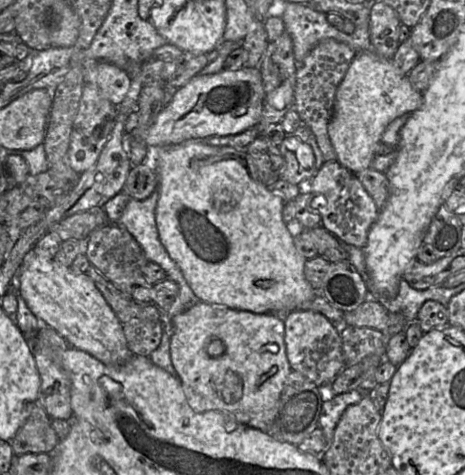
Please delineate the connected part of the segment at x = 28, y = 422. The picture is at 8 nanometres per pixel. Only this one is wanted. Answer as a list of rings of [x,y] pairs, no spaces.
[[[35,405],[9,442],[15,457],[28,453],[52,453],[58,441],[51,419],[39,405]]]

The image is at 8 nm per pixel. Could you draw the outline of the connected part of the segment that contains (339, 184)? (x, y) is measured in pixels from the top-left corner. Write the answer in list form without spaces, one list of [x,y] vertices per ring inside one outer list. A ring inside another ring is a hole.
[[[337,160],[325,162],[304,187],[312,194],[311,207],[321,216],[321,226],[340,242],[363,249],[367,243],[369,230],[378,219],[379,209],[357,175],[343,167]]]

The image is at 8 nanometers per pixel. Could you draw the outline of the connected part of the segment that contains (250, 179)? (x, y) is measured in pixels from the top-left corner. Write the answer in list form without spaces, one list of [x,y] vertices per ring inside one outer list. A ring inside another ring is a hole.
[[[189,139],[180,144],[148,147],[148,159],[153,163],[158,176],[159,198],[156,206],[156,225],[160,241],[199,301],[213,306],[248,311],[254,314],[285,316],[289,312],[299,310],[301,304],[317,295],[317,291],[313,289],[304,275],[304,265],[307,259],[299,254],[294,245],[295,228],[287,225],[283,220],[284,200],[271,189],[272,186],[268,187],[256,178],[254,164],[246,149],[212,146],[203,142],[202,139]]]

